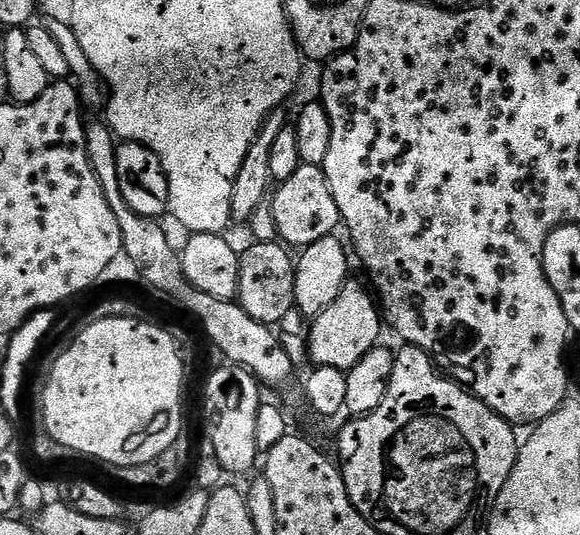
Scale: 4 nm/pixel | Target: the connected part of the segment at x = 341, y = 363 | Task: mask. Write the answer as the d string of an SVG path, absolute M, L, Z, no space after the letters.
M348 285L337 297L337 301L333 301L333 305L326 307L322 313L314 316L312 325L309 327L309 335L311 331L311 359L312 364L320 367L336 367L342 371L348 372L352 367L358 365L361 357L365 357L365 353L376 350L379 339L379 323L381 327L381 311L377 306L376 300L373 298L370 290L362 291L359 287Z

